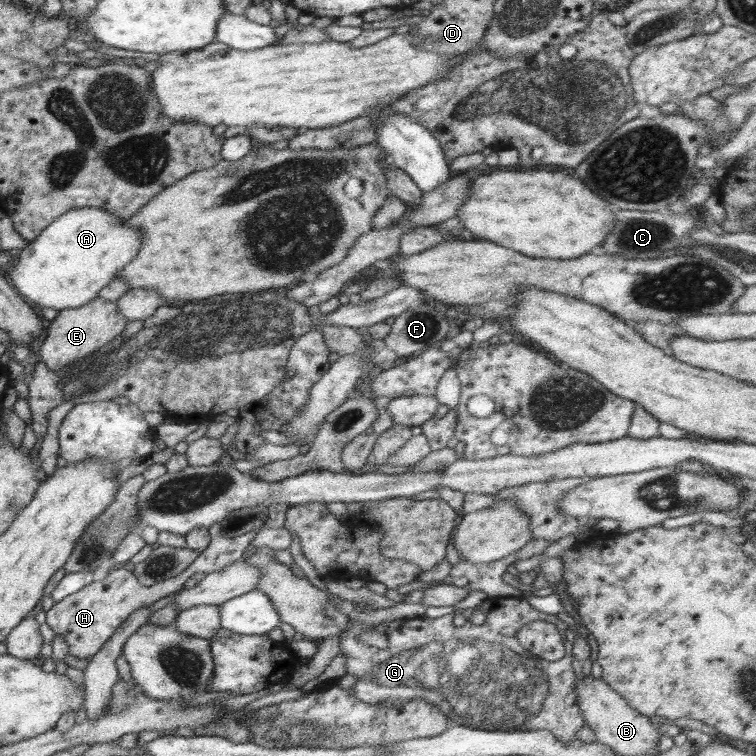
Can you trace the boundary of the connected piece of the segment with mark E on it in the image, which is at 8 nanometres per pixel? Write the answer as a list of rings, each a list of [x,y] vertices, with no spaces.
[[[96,297],[78,308],[61,310],[54,320],[49,321],[45,341],[37,354],[46,363],[48,370],[58,372],[68,364],[88,357],[90,353],[108,345],[113,338],[120,337],[126,322],[127,318],[119,313],[115,302]]]

